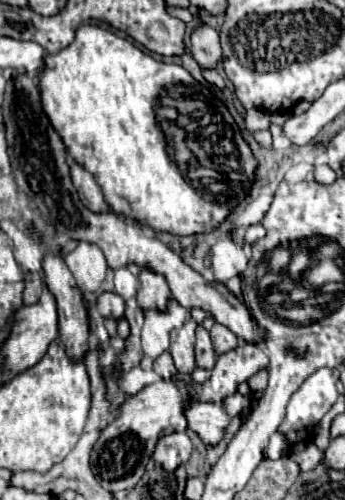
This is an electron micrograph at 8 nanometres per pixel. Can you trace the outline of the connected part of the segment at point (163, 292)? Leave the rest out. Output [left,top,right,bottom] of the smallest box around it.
[137,269,169,309]

